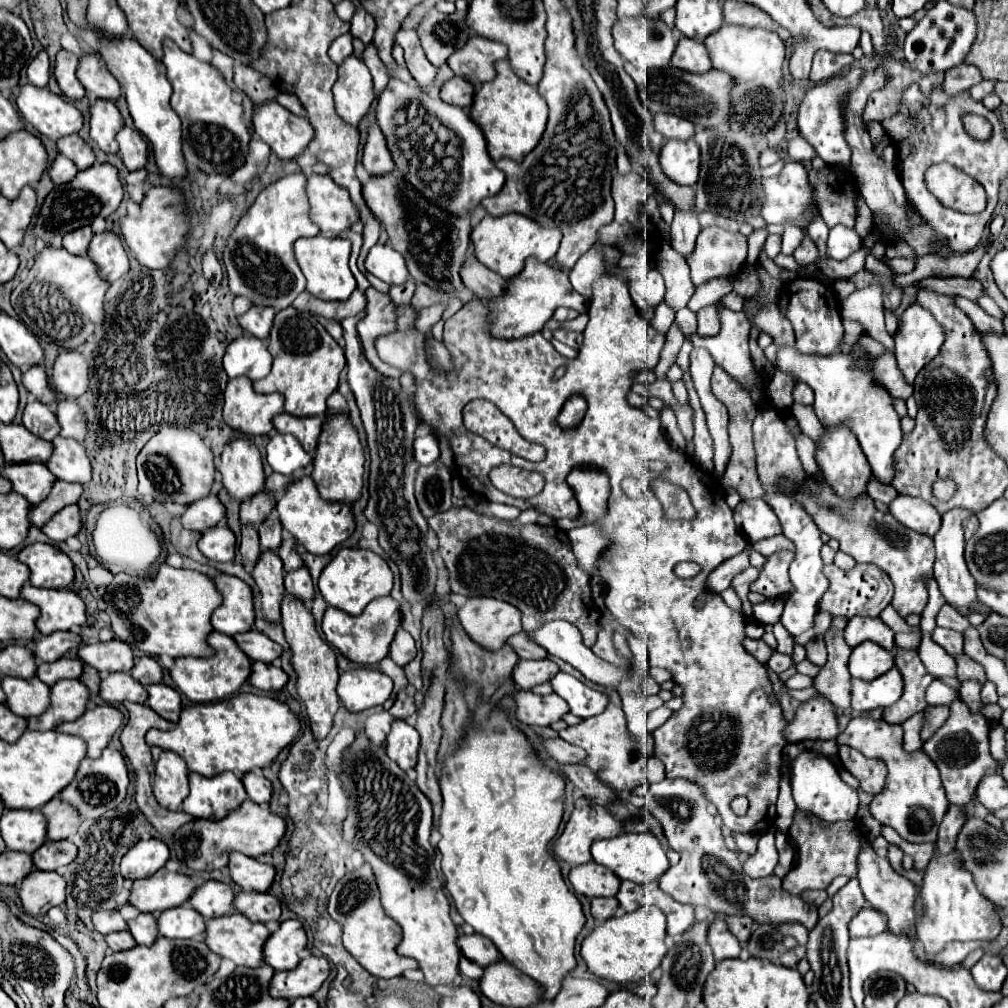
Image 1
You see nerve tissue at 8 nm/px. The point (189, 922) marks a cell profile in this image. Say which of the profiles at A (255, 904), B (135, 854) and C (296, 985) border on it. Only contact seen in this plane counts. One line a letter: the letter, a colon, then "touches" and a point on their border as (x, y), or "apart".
A: apart
B: apart
C: apart

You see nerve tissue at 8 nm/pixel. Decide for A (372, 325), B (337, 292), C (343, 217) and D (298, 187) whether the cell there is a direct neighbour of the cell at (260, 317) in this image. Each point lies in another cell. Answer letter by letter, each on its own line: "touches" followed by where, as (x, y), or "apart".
A: apart
B: apart
C: apart
D: touches (265, 306)

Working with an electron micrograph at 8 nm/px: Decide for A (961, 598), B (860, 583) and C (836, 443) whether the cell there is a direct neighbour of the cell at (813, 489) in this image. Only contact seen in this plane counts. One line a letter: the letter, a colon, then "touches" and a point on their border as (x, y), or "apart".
A: touches (935, 556)
B: touches (884, 572)
C: touches (840, 497)

